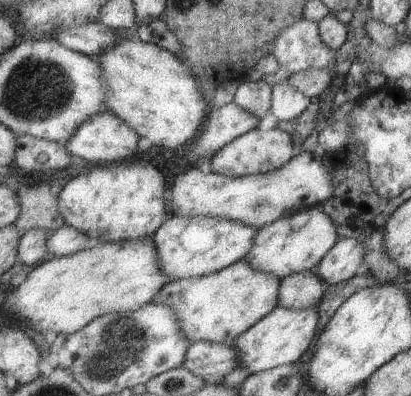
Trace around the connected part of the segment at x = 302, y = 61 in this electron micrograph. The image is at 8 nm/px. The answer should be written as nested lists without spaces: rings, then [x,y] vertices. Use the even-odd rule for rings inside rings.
[[[304,17],[276,37],[271,54],[281,69],[292,74],[305,69],[324,69],[335,62],[335,51],[321,41],[319,25]]]

